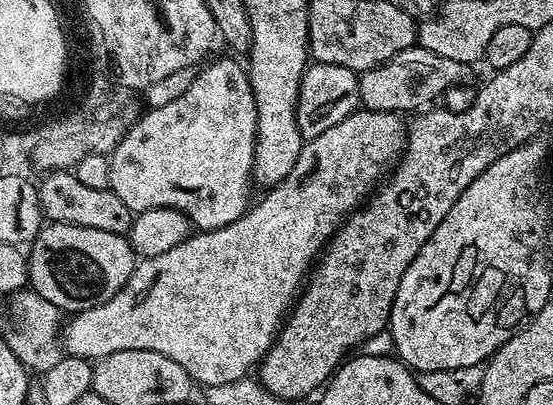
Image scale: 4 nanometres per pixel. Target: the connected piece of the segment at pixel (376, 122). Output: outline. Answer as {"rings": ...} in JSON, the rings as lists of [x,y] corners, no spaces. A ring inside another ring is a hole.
{"rings":[[[417,45],[406,49],[402,53],[398,53],[394,57],[390,57],[385,63],[371,67],[369,71],[359,72],[360,102],[365,108],[368,106],[372,111],[357,109],[354,114],[348,115],[342,121],[338,121],[336,125],[326,129],[318,137],[307,140],[300,148],[298,161],[294,161],[294,169],[290,169],[290,173],[286,173],[286,177],[279,185],[267,188],[263,192],[264,200],[261,203],[253,202],[248,210],[244,214],[239,215],[234,222],[225,227],[218,227],[213,231],[200,231],[199,233],[189,234],[188,238],[183,239],[178,245],[174,245],[174,249],[166,249],[166,253],[162,253],[158,257],[140,259],[136,264],[136,268],[132,271],[130,281],[126,281],[126,285],[122,285],[122,289],[118,289],[118,293],[114,293],[114,297],[110,297],[110,301],[106,301],[97,307],[87,307],[84,311],[77,311],[69,318],[72,319],[69,323],[67,320],[63,324],[63,350],[69,356],[95,361],[106,357],[110,353],[118,353],[122,349],[150,349],[154,353],[162,353],[162,357],[170,357],[174,361],[178,361],[178,365],[182,365],[182,369],[186,369],[186,373],[200,385],[217,387],[220,384],[233,383],[245,378],[251,372],[248,370],[251,367],[253,370],[257,363],[264,358],[264,354],[272,348],[272,342],[276,340],[276,332],[279,331],[282,320],[287,316],[290,308],[295,304],[302,288],[305,286],[306,276],[311,272],[318,258],[318,252],[323,250],[325,244],[336,232],[337,227],[369,198],[370,192],[377,188],[385,172],[399,160],[406,146],[406,135],[402,127],[396,127],[396,119],[388,111],[419,112],[421,109],[435,104],[432,102],[435,99],[437,102],[452,87],[461,86],[467,80],[464,78],[467,77],[468,71],[470,71],[469,64],[450,61],[450,57],[441,57],[439,53],[430,53],[430,49]]]}

